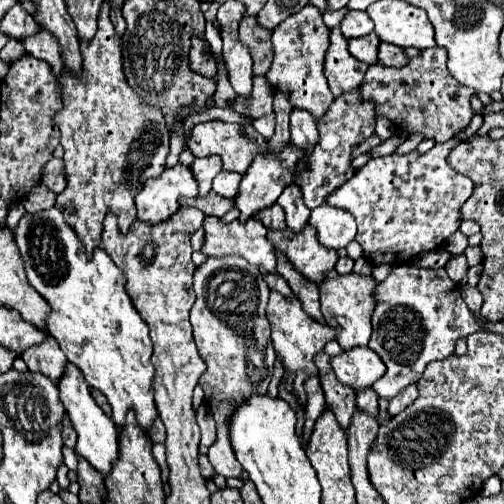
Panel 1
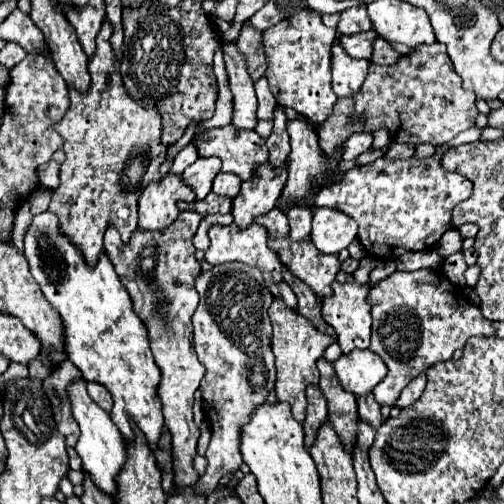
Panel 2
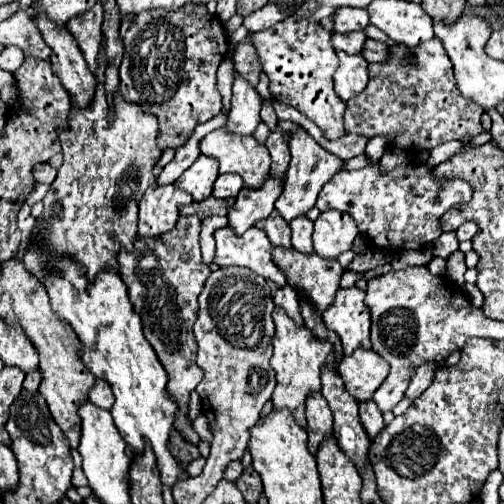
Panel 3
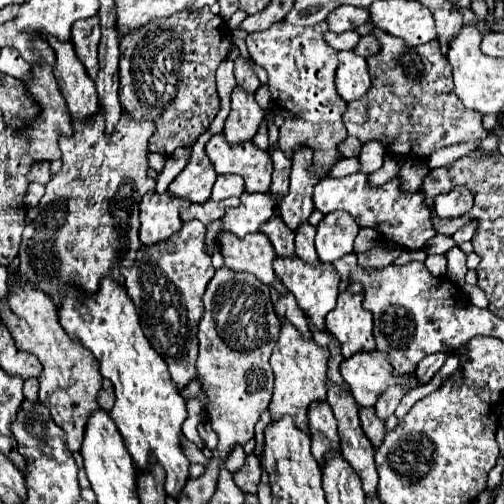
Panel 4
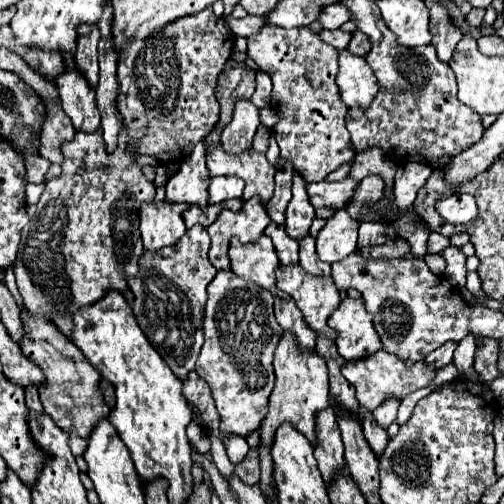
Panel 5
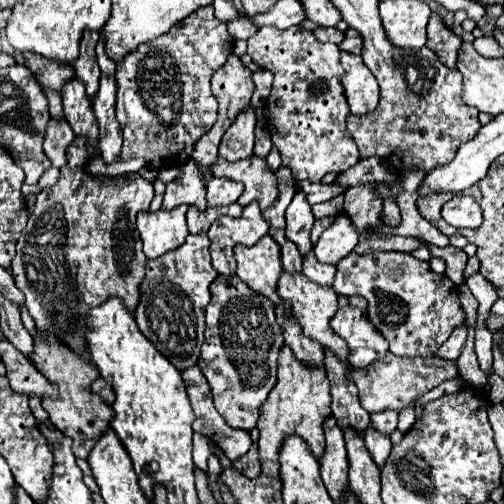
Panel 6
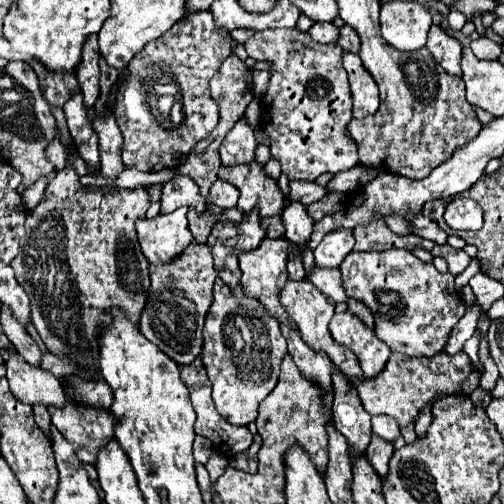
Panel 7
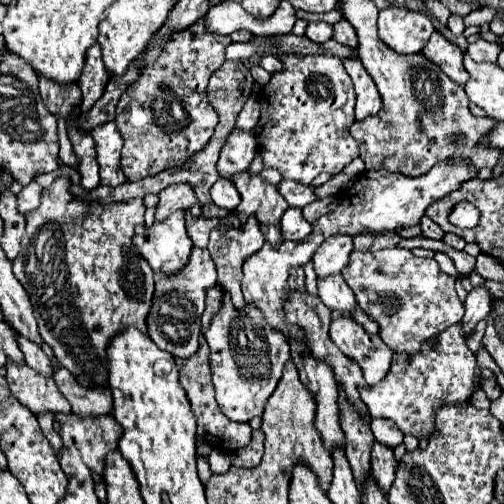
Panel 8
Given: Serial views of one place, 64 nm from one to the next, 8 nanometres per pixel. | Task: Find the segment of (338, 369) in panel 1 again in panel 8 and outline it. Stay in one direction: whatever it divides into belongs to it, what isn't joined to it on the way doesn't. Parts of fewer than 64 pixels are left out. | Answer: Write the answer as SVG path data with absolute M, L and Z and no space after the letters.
M462 322L450 326L436 338L436 346L424 344L418 354L396 352L388 376L376 386L360 388L360 398L372 418L390 418L404 434L430 438L436 432L436 412L446 404L466 404L482 388L476 380L476 358L462 334Z

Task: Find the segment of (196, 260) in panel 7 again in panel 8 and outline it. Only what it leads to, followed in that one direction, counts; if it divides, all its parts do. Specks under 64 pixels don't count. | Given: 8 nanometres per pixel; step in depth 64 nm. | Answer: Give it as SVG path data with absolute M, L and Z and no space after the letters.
M194 248L188 266L176 276L164 276L162 272L154 274L156 290L152 298L152 308L148 314L148 336L156 346L170 352L178 358L190 358L198 348L200 334L200 316L204 312L206 288L216 284L216 268L208 250Z

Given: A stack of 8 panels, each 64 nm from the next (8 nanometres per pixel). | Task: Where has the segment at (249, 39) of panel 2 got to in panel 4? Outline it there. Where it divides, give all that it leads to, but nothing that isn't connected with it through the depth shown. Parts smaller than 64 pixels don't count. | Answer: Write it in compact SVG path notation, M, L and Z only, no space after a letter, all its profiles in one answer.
M242 56L236 60L236 66L234 66L234 78L236 78L236 86L244 88L246 92L256 92L256 88L260 86L258 76L254 74L254 70L246 64L246 60L244 60Z

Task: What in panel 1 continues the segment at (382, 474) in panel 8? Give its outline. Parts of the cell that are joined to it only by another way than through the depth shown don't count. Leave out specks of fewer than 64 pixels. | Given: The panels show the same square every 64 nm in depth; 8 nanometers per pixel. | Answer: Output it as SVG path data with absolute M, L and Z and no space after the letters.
M372 388L360 390L356 394L356 404L358 404L358 410L368 412L370 416L378 418L378 396L376 396L376 392Z

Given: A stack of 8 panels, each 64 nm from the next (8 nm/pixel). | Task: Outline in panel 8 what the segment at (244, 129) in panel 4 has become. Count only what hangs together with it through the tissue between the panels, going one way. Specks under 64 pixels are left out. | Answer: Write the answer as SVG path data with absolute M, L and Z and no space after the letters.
M232 130L226 144L222 146L220 160L218 160L218 174L220 178L236 176L244 170L248 170L252 162L252 148L256 156L256 140L250 132L244 130Z

